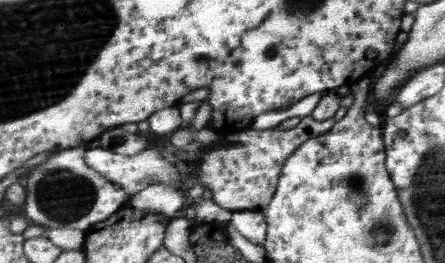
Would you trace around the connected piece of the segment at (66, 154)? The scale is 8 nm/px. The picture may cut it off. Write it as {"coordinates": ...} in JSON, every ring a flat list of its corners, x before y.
{"coordinates":[[78,146,72,149,59,149,55,157,46,163,31,169,28,178,29,199,25,206,25,215,28,215,36,224,48,227,88,230,100,222,105,222,110,215,116,213,122,207,130,203,132,194,128,195,117,183,106,179,102,173,89,167,86,163,86,146]]}

